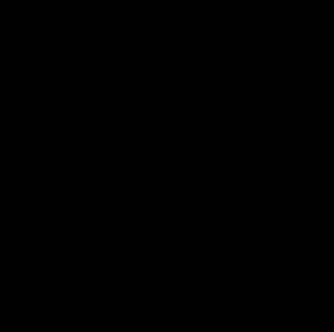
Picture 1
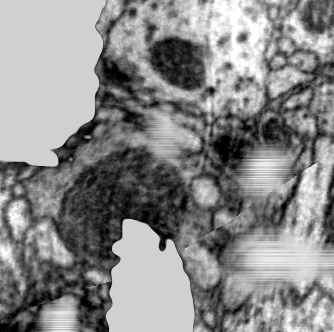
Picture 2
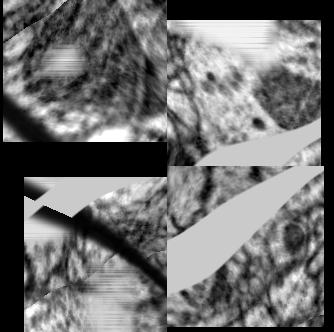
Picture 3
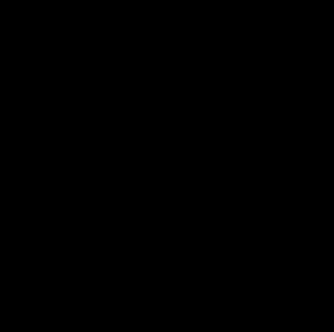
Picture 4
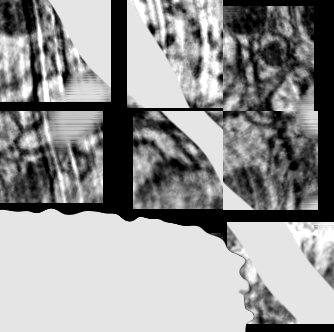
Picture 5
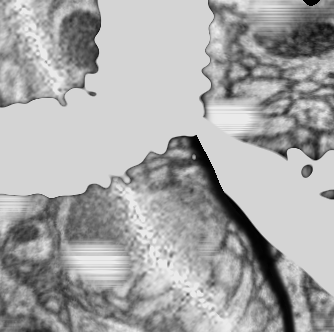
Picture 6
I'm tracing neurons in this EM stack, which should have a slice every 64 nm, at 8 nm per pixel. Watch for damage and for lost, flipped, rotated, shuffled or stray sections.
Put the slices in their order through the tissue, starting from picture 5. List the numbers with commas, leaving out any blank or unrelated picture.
5, 6, 2, 3

